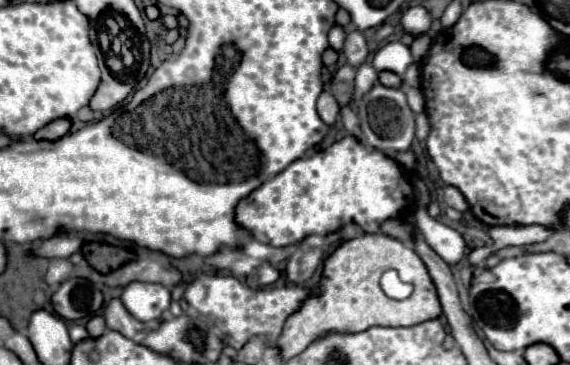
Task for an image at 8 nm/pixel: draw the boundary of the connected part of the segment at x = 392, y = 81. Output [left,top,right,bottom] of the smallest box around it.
[378,71,404,89]

